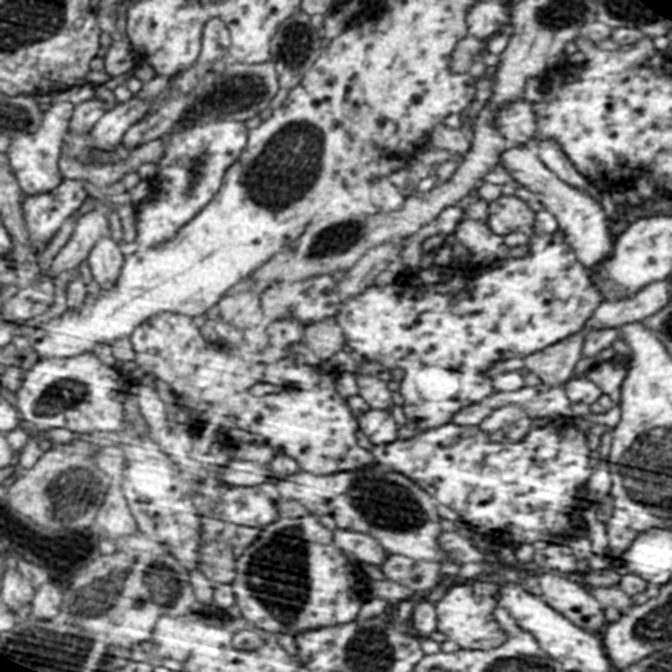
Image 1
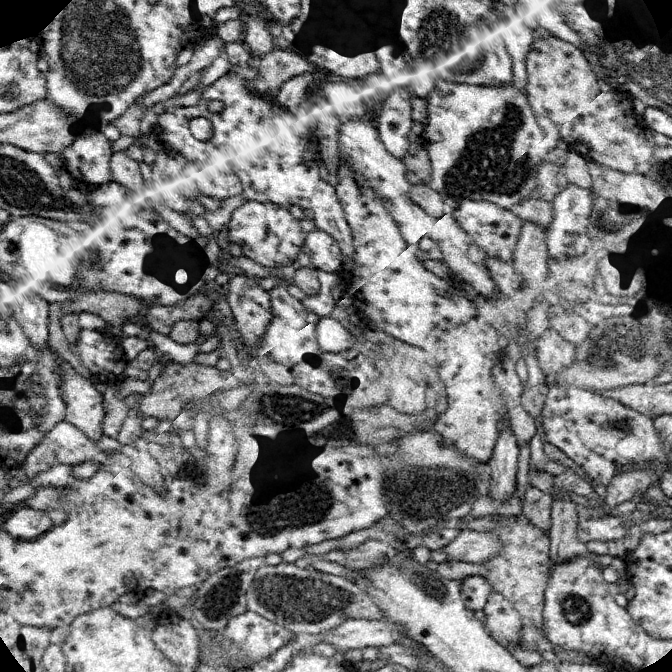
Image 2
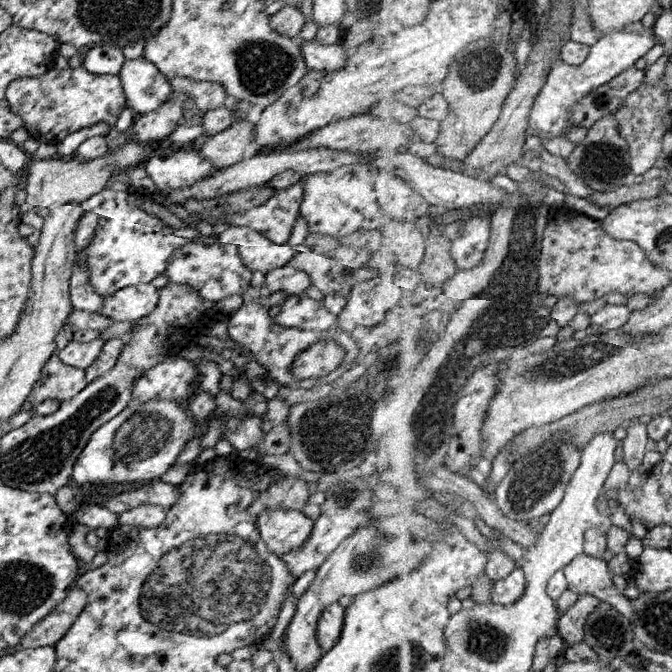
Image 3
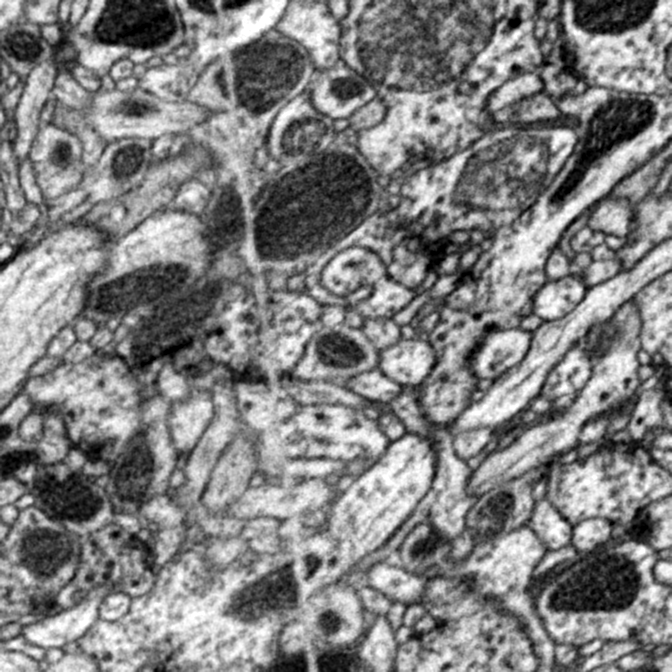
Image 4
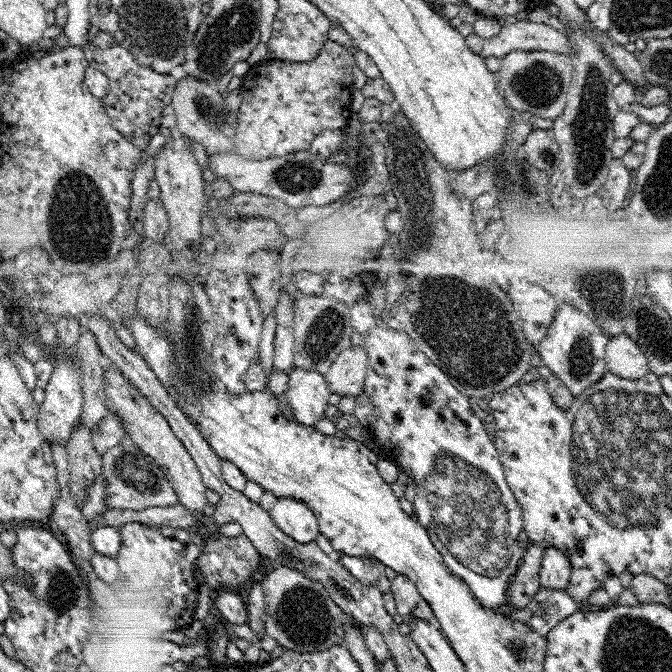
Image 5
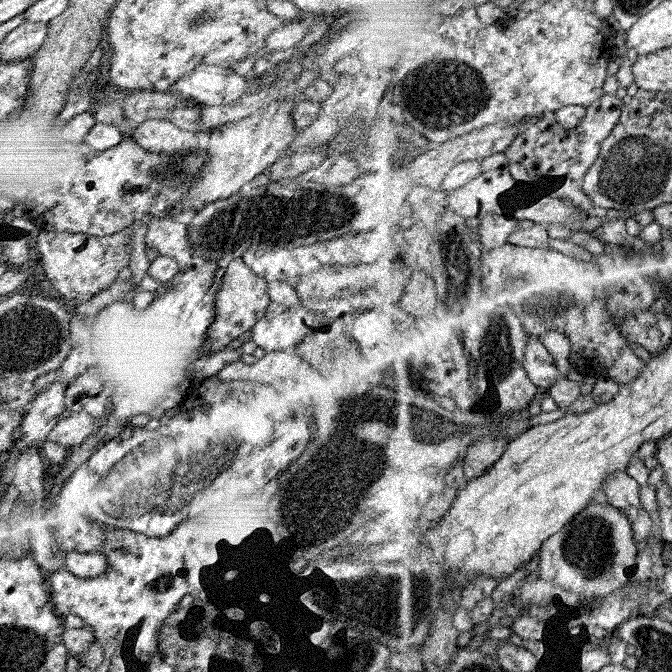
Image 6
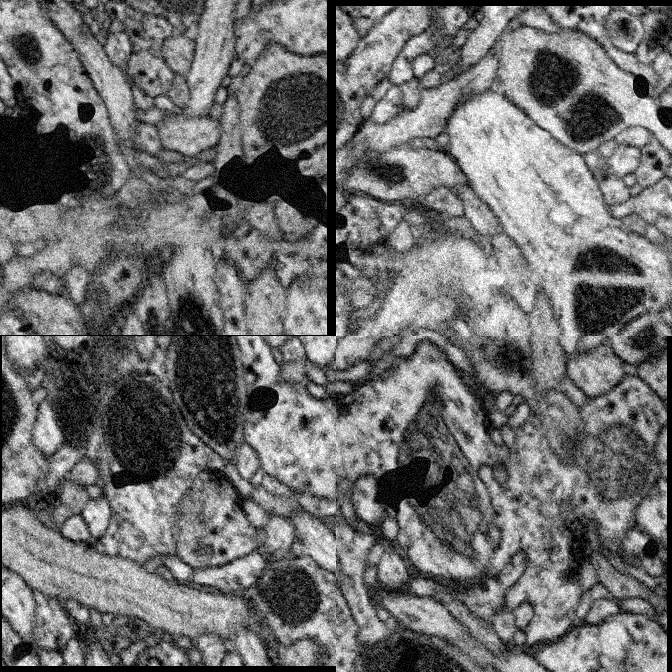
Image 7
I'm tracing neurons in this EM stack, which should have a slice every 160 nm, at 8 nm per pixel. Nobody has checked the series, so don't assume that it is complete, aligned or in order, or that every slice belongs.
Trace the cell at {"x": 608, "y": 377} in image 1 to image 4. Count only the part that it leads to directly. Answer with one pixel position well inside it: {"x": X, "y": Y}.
{"x": 613, "y": 215}

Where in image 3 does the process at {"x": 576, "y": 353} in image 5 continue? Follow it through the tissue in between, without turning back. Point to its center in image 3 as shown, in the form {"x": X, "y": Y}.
{"x": 282, "y": 531}

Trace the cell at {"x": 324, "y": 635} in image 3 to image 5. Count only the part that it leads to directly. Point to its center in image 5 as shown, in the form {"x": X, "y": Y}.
{"x": 625, "y": 358}

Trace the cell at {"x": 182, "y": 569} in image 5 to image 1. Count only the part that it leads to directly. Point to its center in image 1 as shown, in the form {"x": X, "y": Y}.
{"x": 465, "y": 613}

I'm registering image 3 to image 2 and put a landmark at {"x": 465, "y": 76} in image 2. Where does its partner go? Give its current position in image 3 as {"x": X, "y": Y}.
{"x": 169, "y": 24}

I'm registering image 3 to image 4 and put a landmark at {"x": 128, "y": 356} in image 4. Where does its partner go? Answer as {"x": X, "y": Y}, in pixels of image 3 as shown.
{"x": 526, "y": 301}

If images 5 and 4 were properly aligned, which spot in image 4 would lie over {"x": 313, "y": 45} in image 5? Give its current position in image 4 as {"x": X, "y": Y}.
{"x": 50, "y": 395}

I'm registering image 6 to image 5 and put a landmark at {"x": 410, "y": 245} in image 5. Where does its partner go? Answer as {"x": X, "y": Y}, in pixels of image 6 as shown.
{"x": 424, "y": 425}

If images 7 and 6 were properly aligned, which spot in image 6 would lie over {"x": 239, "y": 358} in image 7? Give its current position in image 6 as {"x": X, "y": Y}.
{"x": 269, "y": 252}

